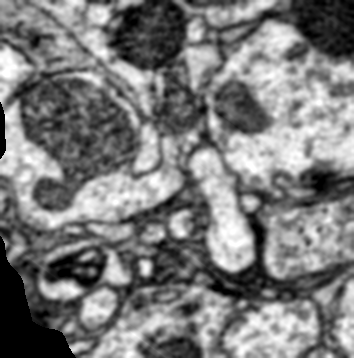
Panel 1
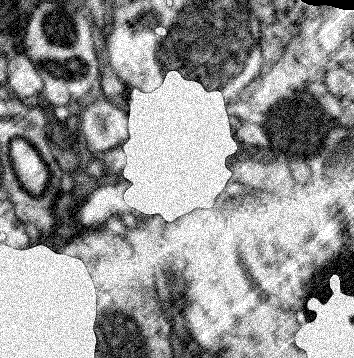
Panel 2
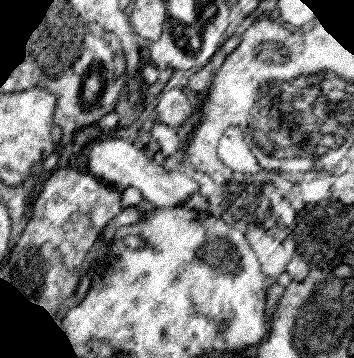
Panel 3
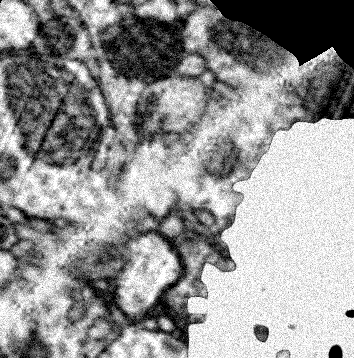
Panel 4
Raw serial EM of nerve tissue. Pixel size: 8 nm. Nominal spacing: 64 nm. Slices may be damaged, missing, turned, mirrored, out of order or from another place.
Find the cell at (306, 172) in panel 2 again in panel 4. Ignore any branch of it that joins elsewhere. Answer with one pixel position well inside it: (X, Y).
(195, 65)

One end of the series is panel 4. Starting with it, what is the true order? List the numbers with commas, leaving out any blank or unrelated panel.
4, 1, 3, 2

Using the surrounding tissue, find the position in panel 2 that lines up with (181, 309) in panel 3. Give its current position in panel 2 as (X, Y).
(263, 267)

